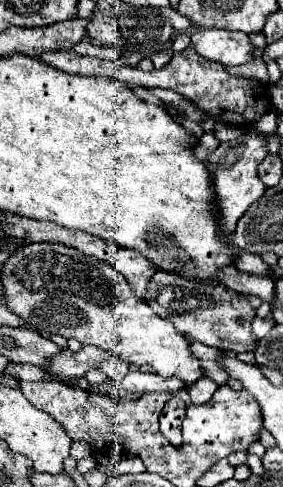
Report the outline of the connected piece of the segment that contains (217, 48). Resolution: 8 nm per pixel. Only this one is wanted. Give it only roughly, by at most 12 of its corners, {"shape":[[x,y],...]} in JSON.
{"shape":[[195,30],[191,44],[203,58],[247,64],[255,52],[247,34]]}

